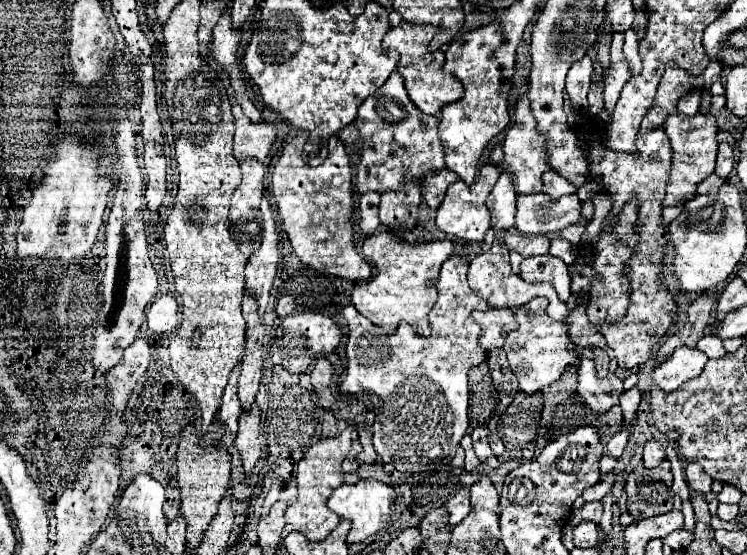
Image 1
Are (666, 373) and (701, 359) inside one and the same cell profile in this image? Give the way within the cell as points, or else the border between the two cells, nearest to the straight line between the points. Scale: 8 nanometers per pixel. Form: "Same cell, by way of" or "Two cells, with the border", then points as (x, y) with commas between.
Same cell, by way of (683, 369)

